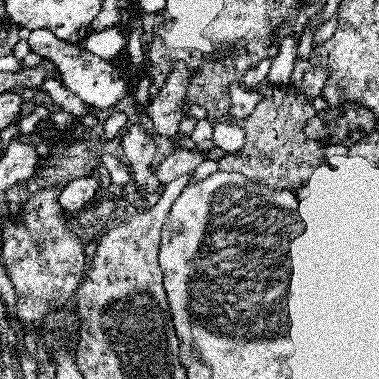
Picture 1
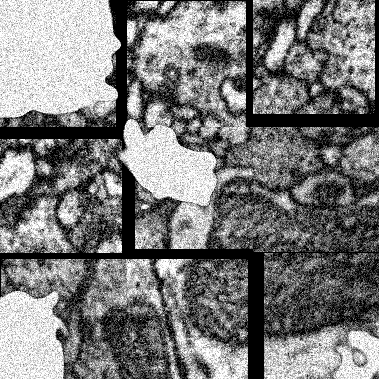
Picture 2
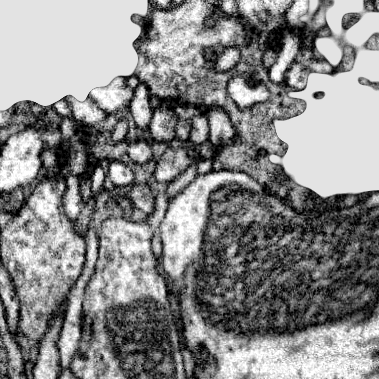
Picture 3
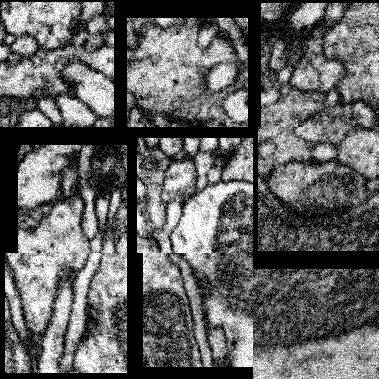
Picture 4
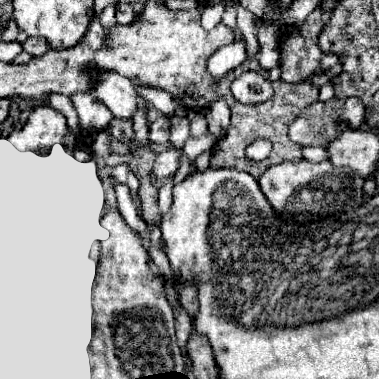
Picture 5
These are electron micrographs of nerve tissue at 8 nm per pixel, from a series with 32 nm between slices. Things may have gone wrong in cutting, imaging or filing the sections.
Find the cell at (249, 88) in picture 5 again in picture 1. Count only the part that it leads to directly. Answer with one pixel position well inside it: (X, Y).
(244, 100)

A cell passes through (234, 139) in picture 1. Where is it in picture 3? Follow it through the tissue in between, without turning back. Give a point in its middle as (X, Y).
(222, 131)

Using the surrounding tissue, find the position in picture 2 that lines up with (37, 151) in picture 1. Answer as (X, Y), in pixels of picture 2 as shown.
(33, 163)

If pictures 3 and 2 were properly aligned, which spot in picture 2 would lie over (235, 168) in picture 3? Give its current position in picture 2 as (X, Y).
(243, 163)

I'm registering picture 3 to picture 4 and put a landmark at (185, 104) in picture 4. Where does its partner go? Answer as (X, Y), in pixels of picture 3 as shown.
(190, 87)

